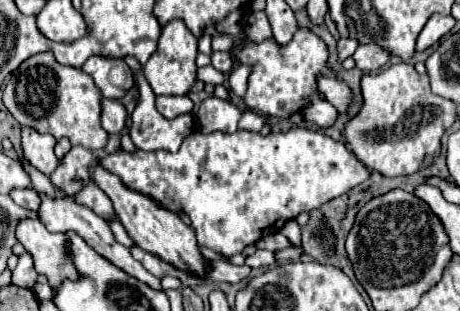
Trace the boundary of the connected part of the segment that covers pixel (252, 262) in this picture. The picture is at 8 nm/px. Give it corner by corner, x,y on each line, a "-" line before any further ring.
257,249
251,257
247,257
249,267
267,267
267,265
273,265
273,263
275,263
275,253
273,251

